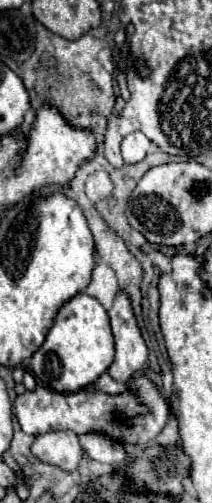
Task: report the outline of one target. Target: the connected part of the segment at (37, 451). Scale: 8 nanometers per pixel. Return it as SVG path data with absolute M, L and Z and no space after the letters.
M48 432L36 436L32 444L32 454L44 462L62 468L64 472L72 472L78 468L82 460L82 446L74 432Z

